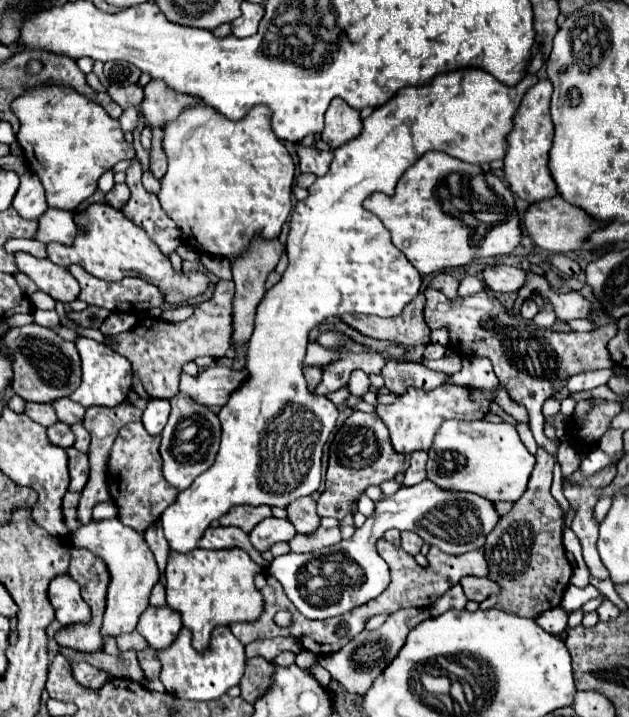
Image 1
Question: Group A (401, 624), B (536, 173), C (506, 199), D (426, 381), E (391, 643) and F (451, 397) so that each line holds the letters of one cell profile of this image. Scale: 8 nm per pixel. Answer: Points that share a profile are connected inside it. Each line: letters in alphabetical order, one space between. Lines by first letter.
A E
B
C
D
F

